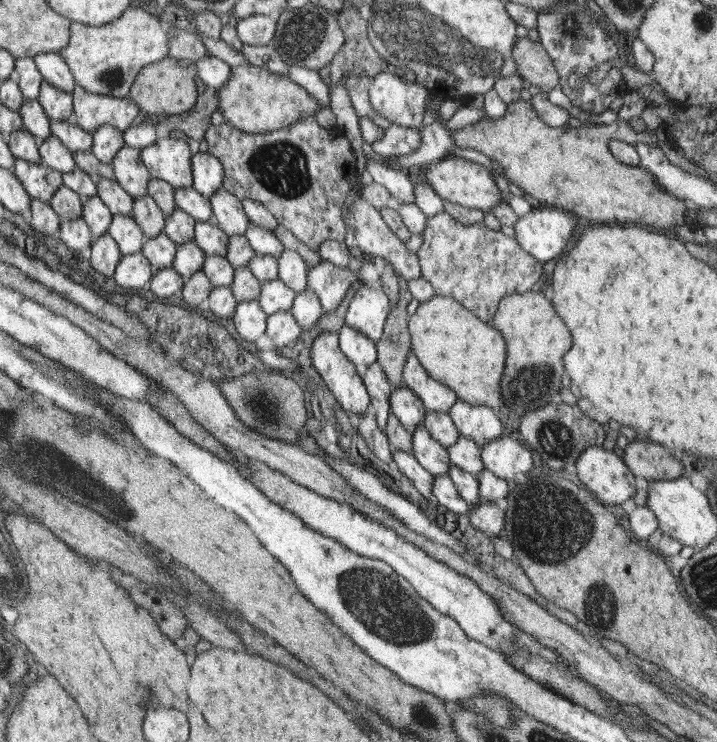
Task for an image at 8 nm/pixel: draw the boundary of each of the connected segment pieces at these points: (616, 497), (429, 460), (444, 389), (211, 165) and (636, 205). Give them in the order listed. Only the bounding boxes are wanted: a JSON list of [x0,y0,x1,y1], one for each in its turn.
[[575,446,636,505],[411,423,451,476],[403,352,458,413],[192,152,223,198],[453,99,694,233]]

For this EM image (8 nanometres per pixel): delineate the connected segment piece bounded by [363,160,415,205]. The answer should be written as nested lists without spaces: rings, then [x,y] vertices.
[[[373,160],[364,161],[363,167],[373,176],[374,183],[381,185],[394,197],[394,203],[414,203],[414,186],[410,175],[400,172],[386,162],[380,164]]]

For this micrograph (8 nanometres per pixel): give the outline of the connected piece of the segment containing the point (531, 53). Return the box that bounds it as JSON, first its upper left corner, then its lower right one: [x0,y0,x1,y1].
[512,33,559,93]

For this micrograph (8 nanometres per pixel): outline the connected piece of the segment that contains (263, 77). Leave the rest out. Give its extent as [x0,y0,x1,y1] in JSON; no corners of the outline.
[218,64,320,132]

